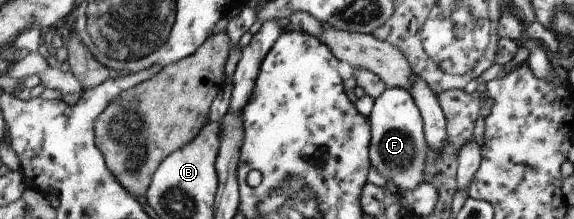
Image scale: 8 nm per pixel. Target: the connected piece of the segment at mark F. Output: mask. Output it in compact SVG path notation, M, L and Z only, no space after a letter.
M388 88L376 101L371 113L368 115L372 126L371 164L387 180L392 179L394 185L402 191L416 189L426 181L426 167L433 156L428 153L423 115L415 102L411 91L407 88Z

